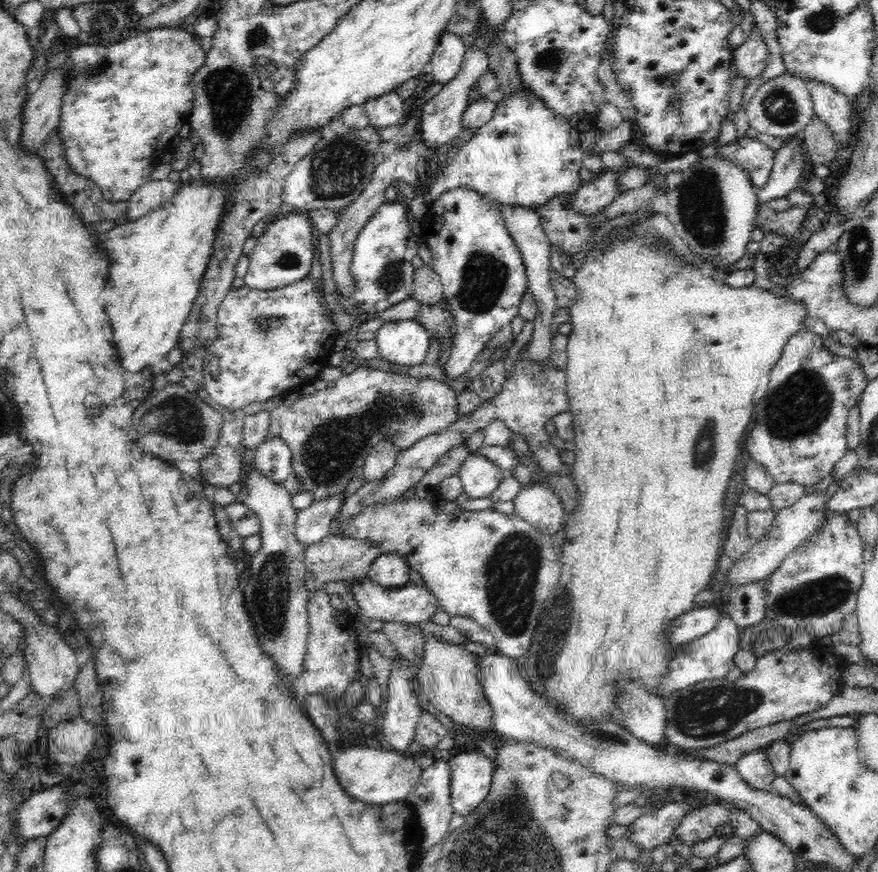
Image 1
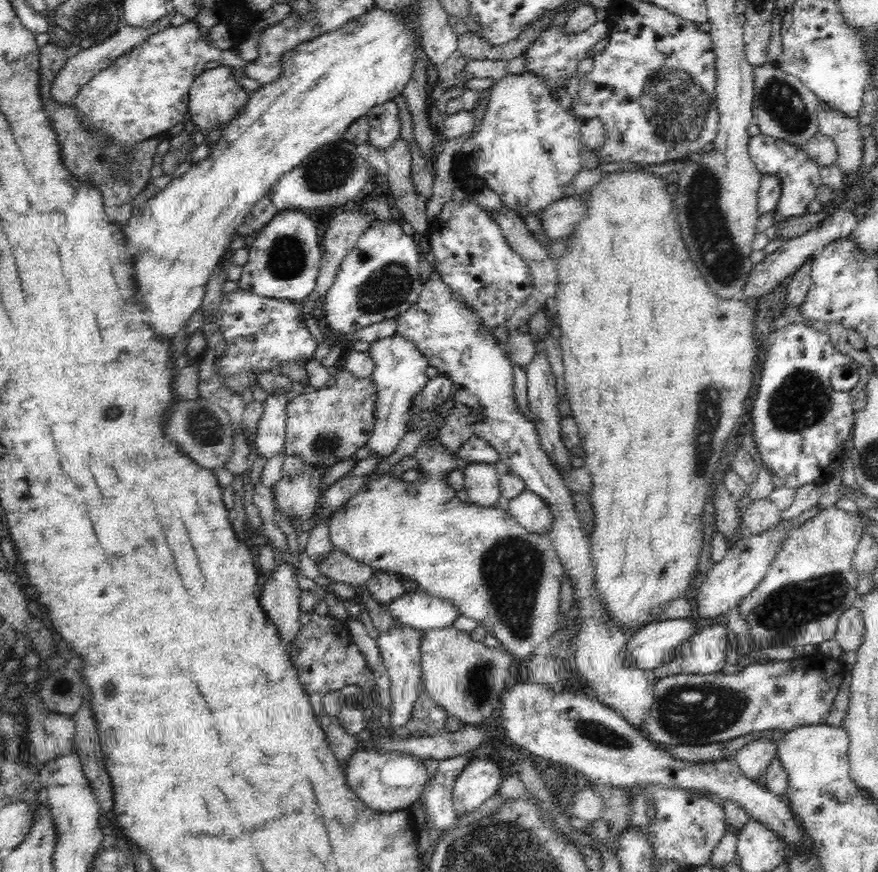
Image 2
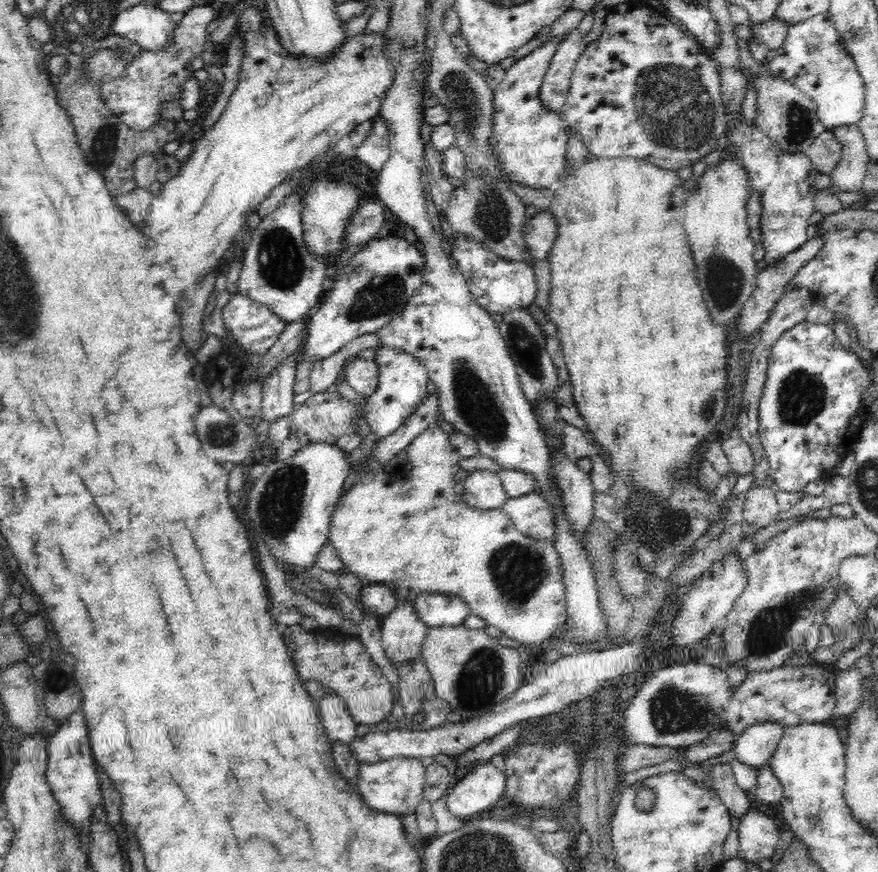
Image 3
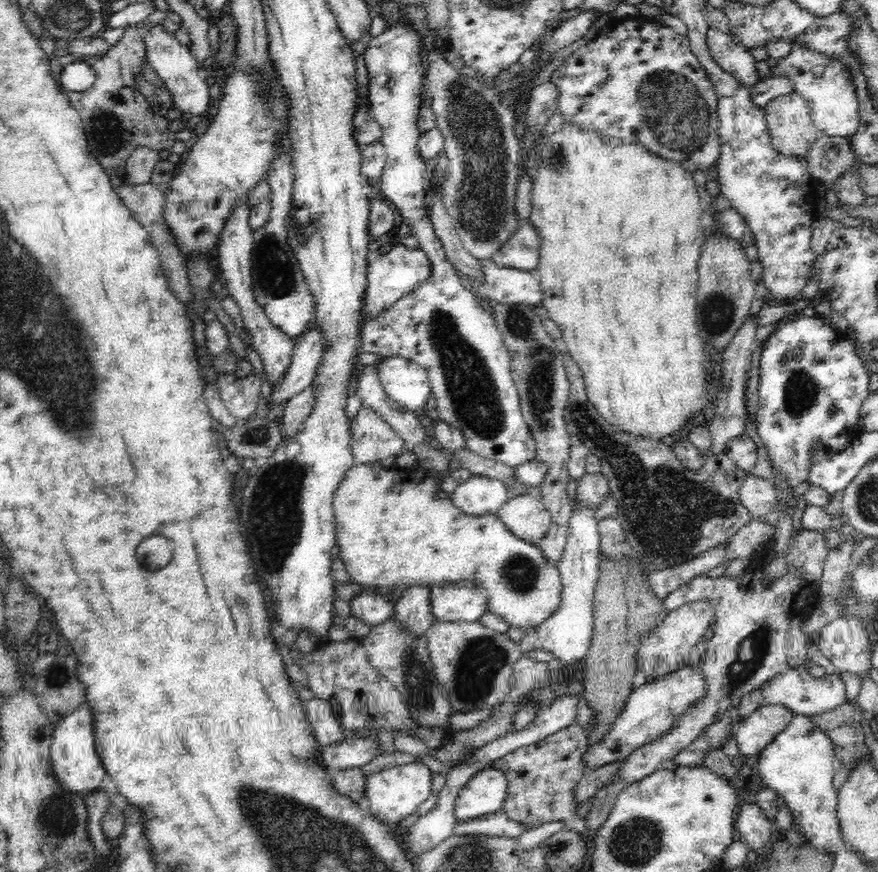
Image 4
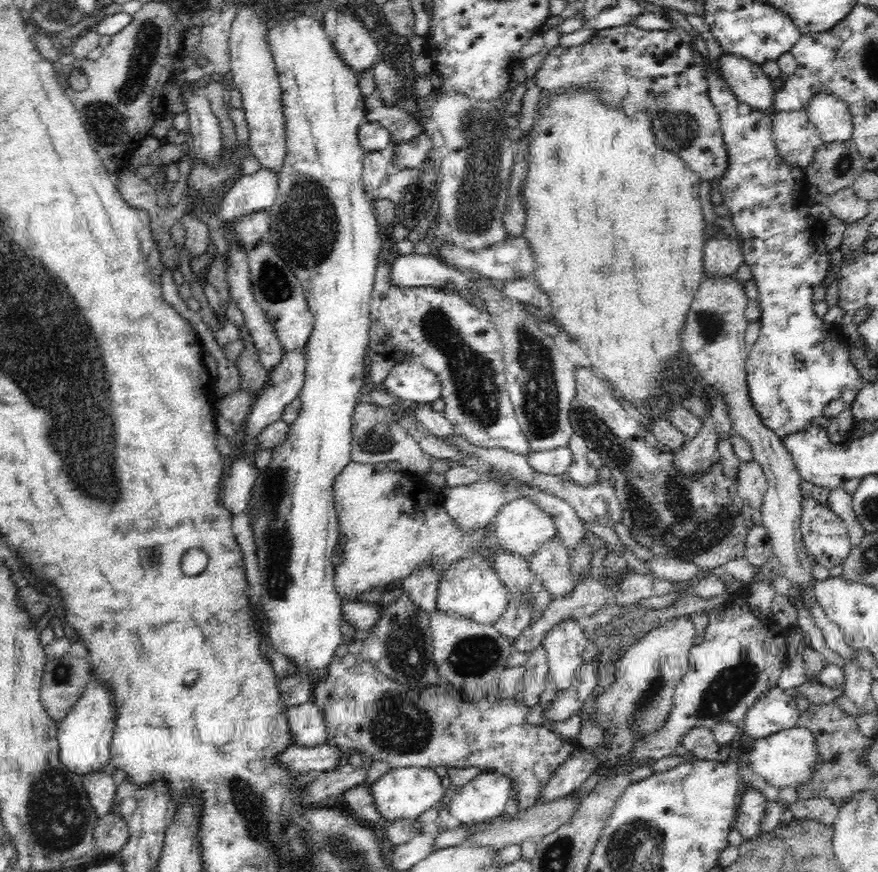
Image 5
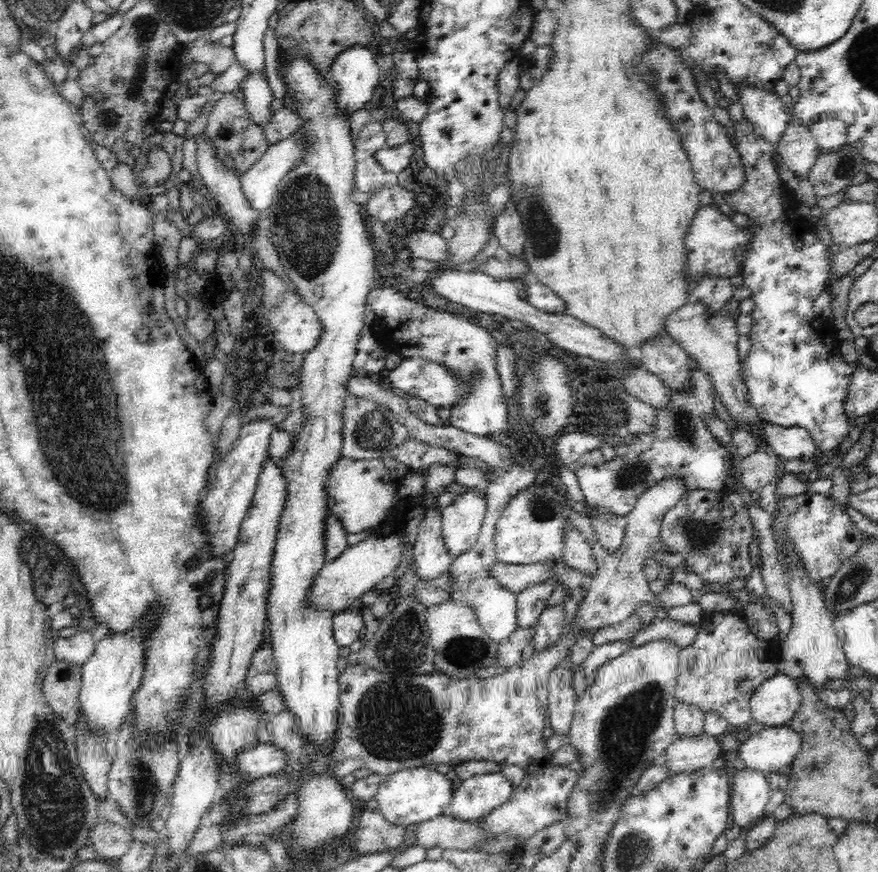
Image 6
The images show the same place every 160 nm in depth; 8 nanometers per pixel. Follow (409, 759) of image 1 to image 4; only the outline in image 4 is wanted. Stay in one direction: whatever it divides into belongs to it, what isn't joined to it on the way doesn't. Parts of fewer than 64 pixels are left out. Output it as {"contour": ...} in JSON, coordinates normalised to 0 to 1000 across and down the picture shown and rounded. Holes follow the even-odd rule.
{"contour":[[[472,873],[465,876],[438,881],[417,891],[416,912],[420,920],[420,930],[434,942],[449,946],[462,936],[472,933],[476,925],[492,908],[492,884],[482,875]]]}

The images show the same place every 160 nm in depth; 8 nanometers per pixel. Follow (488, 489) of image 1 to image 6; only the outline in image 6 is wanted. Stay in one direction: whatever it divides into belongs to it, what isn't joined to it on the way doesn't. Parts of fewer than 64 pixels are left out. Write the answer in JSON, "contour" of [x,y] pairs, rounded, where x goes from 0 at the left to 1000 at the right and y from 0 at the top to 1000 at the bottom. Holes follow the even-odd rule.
{"contour":[[[549,561],[524,565],[517,573],[502,586],[502,611],[515,642],[538,628],[555,588],[555,571]]]}

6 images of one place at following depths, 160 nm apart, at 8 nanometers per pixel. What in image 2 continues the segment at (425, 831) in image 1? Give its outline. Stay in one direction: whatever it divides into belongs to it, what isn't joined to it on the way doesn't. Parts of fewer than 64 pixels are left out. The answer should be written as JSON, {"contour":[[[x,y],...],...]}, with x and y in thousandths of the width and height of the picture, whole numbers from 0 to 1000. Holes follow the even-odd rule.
{"contour":[[[524,866],[500,873],[495,890],[485,896],[477,913],[483,925],[484,952],[498,950],[506,955],[518,947],[523,936],[517,929],[516,901],[536,872],[536,868]]]}

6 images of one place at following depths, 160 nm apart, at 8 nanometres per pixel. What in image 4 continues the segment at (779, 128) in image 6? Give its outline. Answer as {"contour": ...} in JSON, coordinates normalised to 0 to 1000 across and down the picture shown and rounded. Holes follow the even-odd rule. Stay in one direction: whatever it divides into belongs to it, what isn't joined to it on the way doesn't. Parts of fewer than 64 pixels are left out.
{"contour":[[[808,31],[804,44],[811,67],[845,97],[855,102],[863,93],[870,92],[860,77],[856,61],[850,54],[842,53],[826,37],[811,31]]]}

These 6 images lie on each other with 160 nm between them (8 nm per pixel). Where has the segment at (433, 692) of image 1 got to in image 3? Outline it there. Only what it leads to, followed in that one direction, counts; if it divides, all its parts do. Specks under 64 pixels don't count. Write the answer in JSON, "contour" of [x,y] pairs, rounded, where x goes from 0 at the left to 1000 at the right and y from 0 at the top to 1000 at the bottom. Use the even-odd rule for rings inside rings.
{"contour":[[[526,717],[515,719],[490,719],[482,736],[481,756],[491,773],[497,798],[513,808],[514,815],[524,819],[527,825],[548,821],[560,814],[576,800],[581,800],[597,783],[597,773],[592,771],[598,749],[585,743],[571,741],[567,734],[556,729],[549,721],[535,721]]]}

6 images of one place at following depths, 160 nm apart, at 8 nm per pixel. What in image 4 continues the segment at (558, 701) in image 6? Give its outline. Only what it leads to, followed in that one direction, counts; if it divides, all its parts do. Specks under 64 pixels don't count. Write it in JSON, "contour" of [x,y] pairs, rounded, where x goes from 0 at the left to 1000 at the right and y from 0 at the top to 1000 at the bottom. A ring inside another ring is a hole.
{"contour":[[[657,575],[647,600],[648,614],[646,623],[639,641],[633,647],[641,671],[639,693],[624,712],[621,712],[615,719],[605,721],[593,732],[591,741],[595,748],[600,749],[613,744],[621,745],[628,748],[633,756],[645,760],[645,763],[661,759],[667,753],[675,727],[675,685],[683,658],[685,641],[685,612],[680,604],[682,597],[677,589],[679,589],[677,584],[670,584],[665,577]]]}

